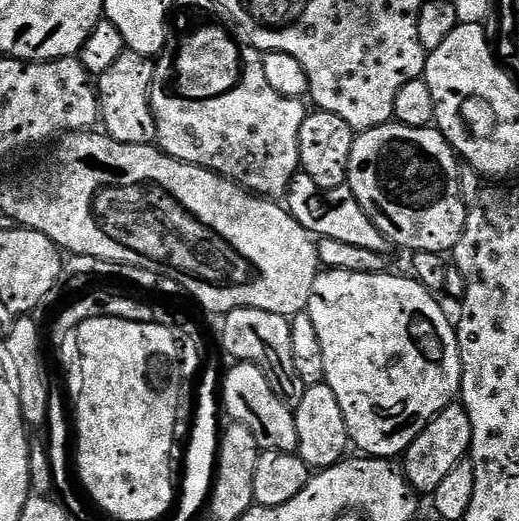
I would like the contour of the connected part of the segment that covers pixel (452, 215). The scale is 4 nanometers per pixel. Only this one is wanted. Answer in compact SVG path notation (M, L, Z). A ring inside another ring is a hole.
M389 122L383 127L373 127L367 131L355 134L354 144L350 150L348 157L348 165L346 166L346 182L345 186L350 188L350 192L356 197L356 201L360 205L360 209L364 209L364 213L372 221L372 225L376 225L376 229L380 229L380 233L385 237L387 244L398 247L407 247L410 253L415 251L436 251L439 253L453 252L456 241L460 241L460 233L466 224L467 204L463 203L460 194L460 188L456 182L456 166L454 167L454 159L456 160L456 152L451 147L450 142L444 138L442 132L437 126L429 127L406 127L402 123Z

